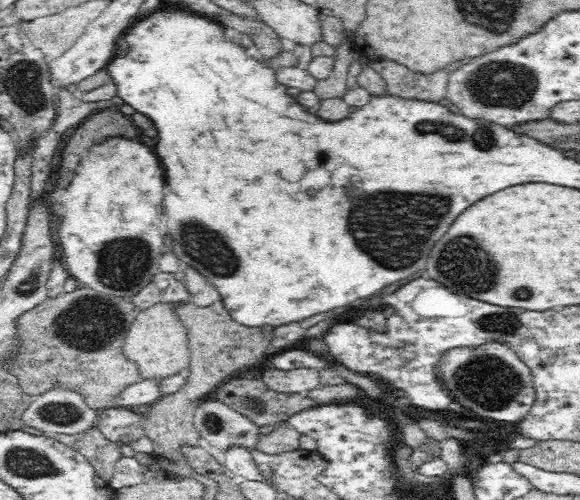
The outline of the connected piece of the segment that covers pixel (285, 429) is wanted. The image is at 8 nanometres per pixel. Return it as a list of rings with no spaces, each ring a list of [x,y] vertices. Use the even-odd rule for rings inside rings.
[[[288,422],[277,423],[269,434],[259,435],[252,450],[257,450],[269,456],[291,454],[301,450],[303,436],[291,427]]]

